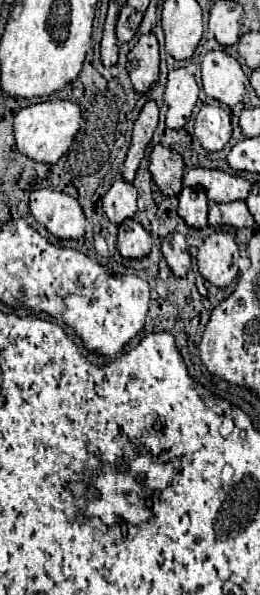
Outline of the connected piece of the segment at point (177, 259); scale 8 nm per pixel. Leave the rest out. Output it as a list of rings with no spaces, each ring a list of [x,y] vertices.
[[[169,233],[163,239],[161,251],[163,251],[163,257],[165,257],[171,273],[175,277],[185,277],[191,267],[191,255],[189,255],[189,247],[185,243],[185,235]]]

